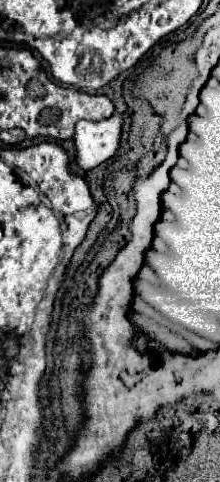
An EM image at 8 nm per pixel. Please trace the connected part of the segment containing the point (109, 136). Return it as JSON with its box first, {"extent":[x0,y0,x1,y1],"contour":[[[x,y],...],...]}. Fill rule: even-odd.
{"extent":[75,114,121,170],"contour":[[[113,114],[105,120],[79,120],[75,128],[75,162],[83,170],[91,170],[109,160],[121,146],[121,128],[121,114]]]}

